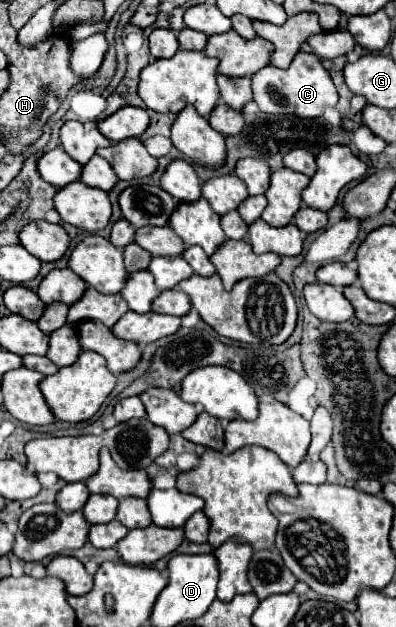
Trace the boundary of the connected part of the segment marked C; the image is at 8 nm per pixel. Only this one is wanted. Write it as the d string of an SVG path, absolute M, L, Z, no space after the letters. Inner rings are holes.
M299 51L289 65L289 69L277 69L273 65L263 67L253 77L253 101L259 105L263 113L289 113L299 117L321 117L327 107L337 105L337 89L321 65L321 61L313 53Z

